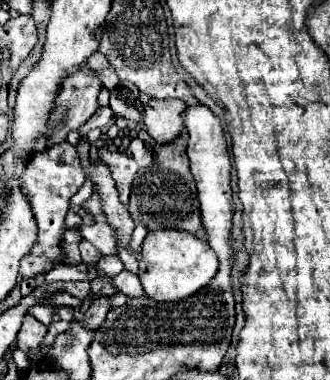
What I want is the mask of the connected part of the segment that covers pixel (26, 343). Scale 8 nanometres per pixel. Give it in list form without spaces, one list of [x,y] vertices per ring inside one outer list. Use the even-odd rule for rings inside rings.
[[[25,315],[21,329],[17,333],[17,347],[33,355],[33,359],[39,359],[39,345],[45,333],[47,333],[47,327],[43,323],[39,323],[37,319],[31,319],[31,315]]]

